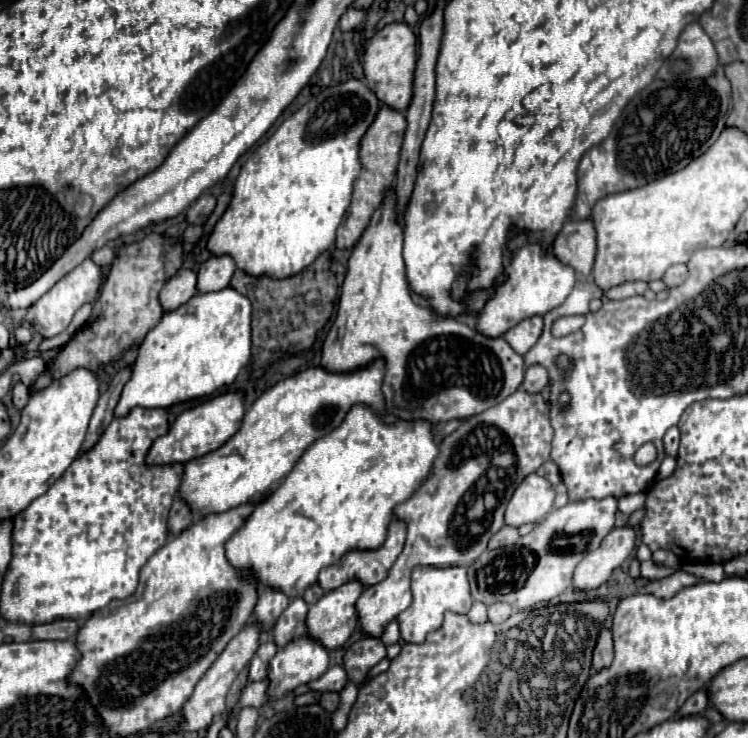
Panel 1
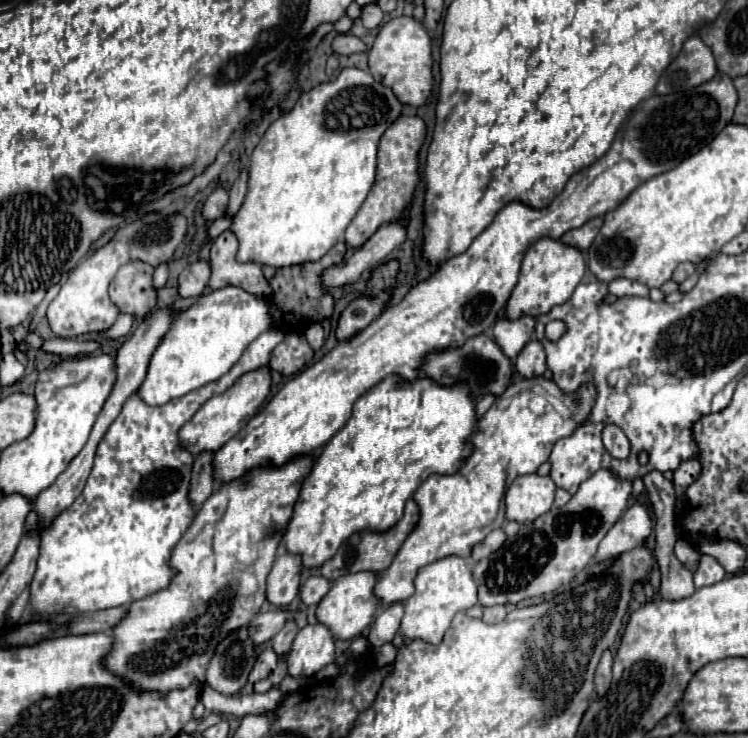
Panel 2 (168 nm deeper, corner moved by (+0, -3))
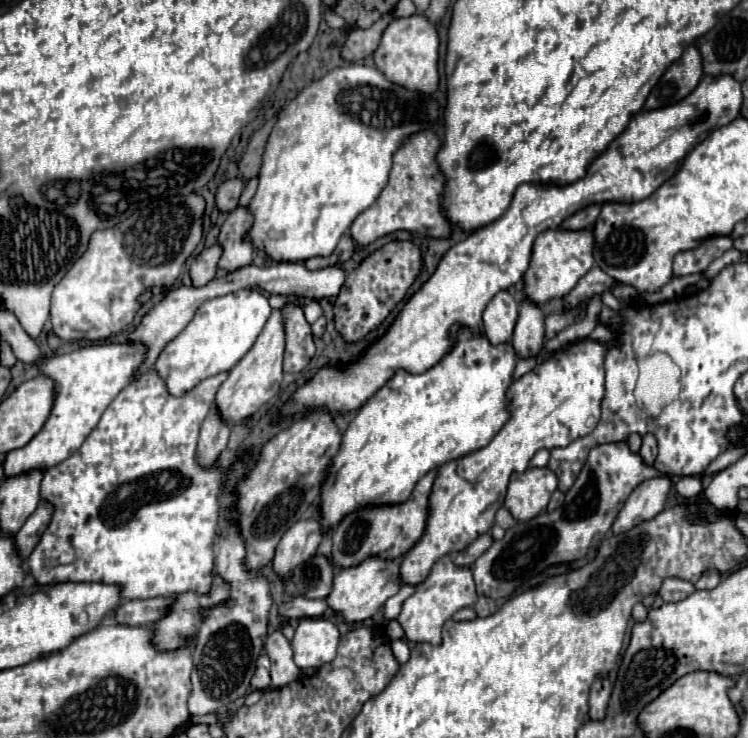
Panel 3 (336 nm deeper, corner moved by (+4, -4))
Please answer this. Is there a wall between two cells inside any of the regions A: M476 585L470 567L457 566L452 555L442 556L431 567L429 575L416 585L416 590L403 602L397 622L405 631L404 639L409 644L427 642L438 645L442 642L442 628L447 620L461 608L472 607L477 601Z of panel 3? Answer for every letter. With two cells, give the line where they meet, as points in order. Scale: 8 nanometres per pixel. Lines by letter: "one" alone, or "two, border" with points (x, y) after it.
A: one

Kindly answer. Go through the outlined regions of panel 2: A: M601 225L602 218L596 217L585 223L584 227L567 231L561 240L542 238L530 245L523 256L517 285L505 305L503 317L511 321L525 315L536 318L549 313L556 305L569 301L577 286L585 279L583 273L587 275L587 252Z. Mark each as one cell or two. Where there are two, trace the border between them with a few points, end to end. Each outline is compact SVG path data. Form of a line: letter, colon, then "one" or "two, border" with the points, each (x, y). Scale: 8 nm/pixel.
A: two, border (560, 242), (573, 246), (586, 255)

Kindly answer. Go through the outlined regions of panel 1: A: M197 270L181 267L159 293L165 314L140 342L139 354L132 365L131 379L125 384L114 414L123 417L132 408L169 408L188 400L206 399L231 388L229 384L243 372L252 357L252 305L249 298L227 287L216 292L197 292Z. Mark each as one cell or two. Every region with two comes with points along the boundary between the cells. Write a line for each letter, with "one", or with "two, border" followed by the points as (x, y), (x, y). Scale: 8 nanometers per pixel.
A: two, border (198, 293), (195, 293), (175, 309), (165, 313)

